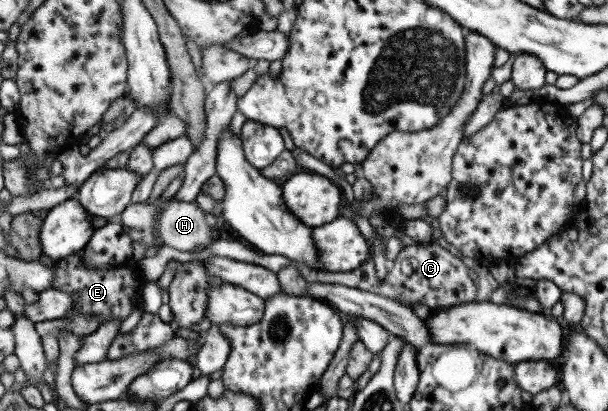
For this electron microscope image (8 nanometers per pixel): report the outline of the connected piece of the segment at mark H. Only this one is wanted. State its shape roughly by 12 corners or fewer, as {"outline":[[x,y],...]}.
{"outline":[[173,201],[160,214],[163,245],[193,252],[213,242],[197,202]]}

